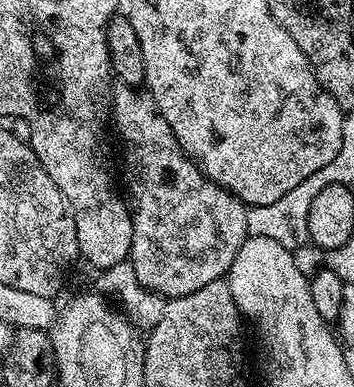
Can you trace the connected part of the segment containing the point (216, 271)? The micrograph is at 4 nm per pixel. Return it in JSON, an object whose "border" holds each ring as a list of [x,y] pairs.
{"border":[[[118,86],[111,95],[111,119],[114,124],[117,122],[117,131],[125,142],[125,179],[133,194],[133,236],[128,262],[135,269],[135,277],[156,295],[164,295],[166,300],[195,293],[195,289],[203,289],[203,285],[211,285],[211,281],[225,279],[229,266],[235,261],[235,253],[239,253],[243,241],[250,236],[245,204],[206,179],[204,171],[181,150],[171,125],[161,116],[152,95],[136,86]]]}

